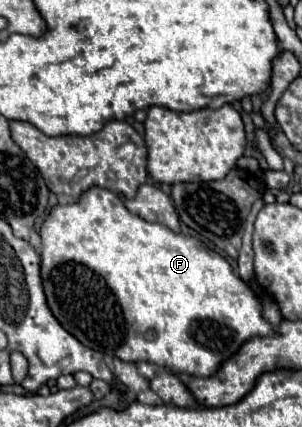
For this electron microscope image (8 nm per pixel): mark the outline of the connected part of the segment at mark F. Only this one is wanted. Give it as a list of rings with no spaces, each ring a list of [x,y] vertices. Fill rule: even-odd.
[[[90,187],[78,203],[54,207],[40,237],[42,283],[52,313],[80,343],[100,353],[132,363],[148,361],[170,367],[174,373],[212,377],[248,339],[278,335],[276,327],[262,315],[262,301],[220,253],[206,249],[204,243],[200,247],[200,241],[192,235],[174,233],[166,225],[140,219],[124,207],[116,193],[104,187]]]

